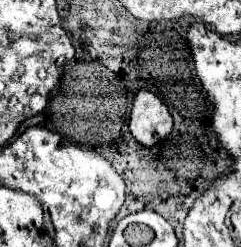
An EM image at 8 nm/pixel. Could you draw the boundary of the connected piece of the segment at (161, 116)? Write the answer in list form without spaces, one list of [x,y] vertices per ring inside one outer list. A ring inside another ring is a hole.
[[[140,90],[132,104],[130,132],[146,148],[156,146],[172,132],[172,116],[168,108],[148,90]]]

